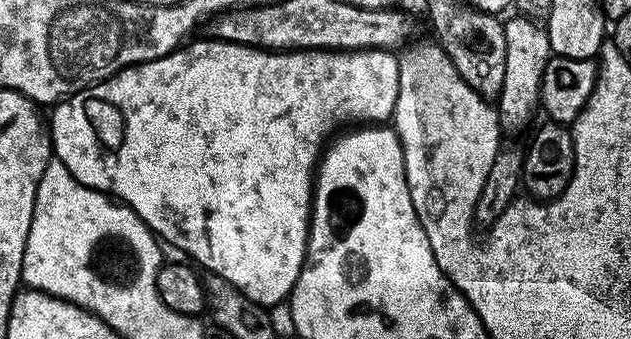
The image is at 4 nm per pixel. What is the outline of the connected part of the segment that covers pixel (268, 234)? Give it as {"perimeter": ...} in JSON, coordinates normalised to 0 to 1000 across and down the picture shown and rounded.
{"perimeter":[[[325,115],[314,118],[309,130],[284,136],[265,165],[190,206],[182,224],[160,236],[144,260],[127,265],[119,283],[94,295],[84,310],[81,330],[86,333],[76,342],[82,448],[89,469],[108,490],[108,501],[127,540],[185,584],[238,670],[252,711],[265,708],[273,729],[296,743],[309,782],[328,791],[328,805],[368,832],[374,855],[385,861],[404,897],[429,903],[428,897],[441,897],[445,885],[448,894],[469,844],[469,820],[475,820],[479,788],[485,782],[485,717],[491,699],[498,534],[510,451],[525,404],[537,386],[534,378],[540,366],[599,372],[623,345],[631,286],[632,168],[623,150],[609,142],[585,142],[563,153],[423,147],[395,142],[391,130],[365,130],[358,118]]]}

